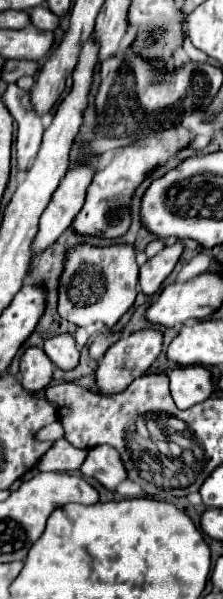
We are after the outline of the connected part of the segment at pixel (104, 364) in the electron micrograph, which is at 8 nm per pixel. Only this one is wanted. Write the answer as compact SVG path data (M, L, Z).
M142 329L128 337L118 339L108 349L108 355L104 355L104 359L96 367L96 385L100 389L100 395L116 395L116 393L124 391L134 379L138 379L146 373L146 369L154 363L154 359L160 355L160 351L162 351L162 333L156 329Z

